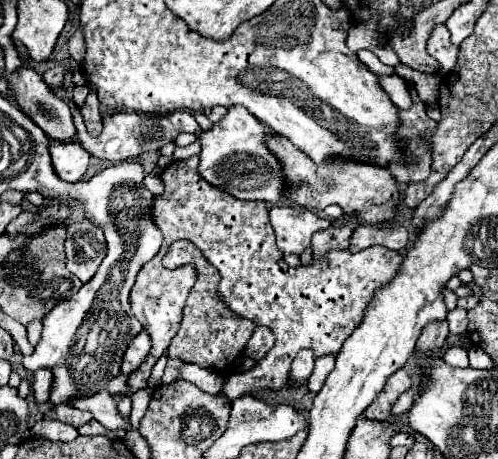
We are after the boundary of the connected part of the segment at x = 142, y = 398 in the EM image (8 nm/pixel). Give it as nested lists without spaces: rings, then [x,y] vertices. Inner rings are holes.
[[[140,389],[136,393],[130,393],[130,399],[132,399],[132,413],[130,413],[132,429],[138,429],[140,427],[140,419],[144,417],[144,413],[148,409],[150,393],[148,393],[148,389]]]

